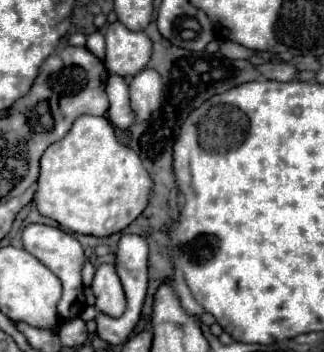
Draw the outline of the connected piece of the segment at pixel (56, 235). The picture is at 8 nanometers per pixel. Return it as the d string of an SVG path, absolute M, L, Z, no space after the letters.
M27 225L23 229L23 235L21 235L21 241L23 241L23 247L25 251L29 251L33 257L37 257L45 267L49 267L59 279L62 284L62 296L57 309L59 309L59 317L61 319L73 319L77 317L83 307L85 307L85 301L83 301L83 283L81 283L81 269L87 261L87 257L83 255L83 247L81 243L67 231L59 229L59 227L51 227L51 225Z

